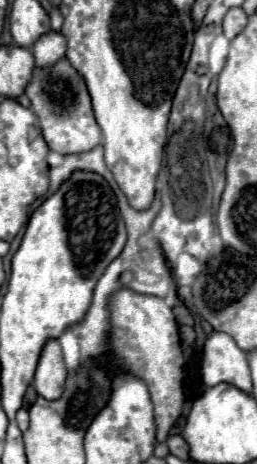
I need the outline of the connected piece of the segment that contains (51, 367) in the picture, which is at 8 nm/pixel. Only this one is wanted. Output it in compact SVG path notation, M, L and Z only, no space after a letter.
M49 340L43 348L37 372L35 372L35 390L47 400L59 400L67 380L67 370L63 364L63 354L59 340Z

